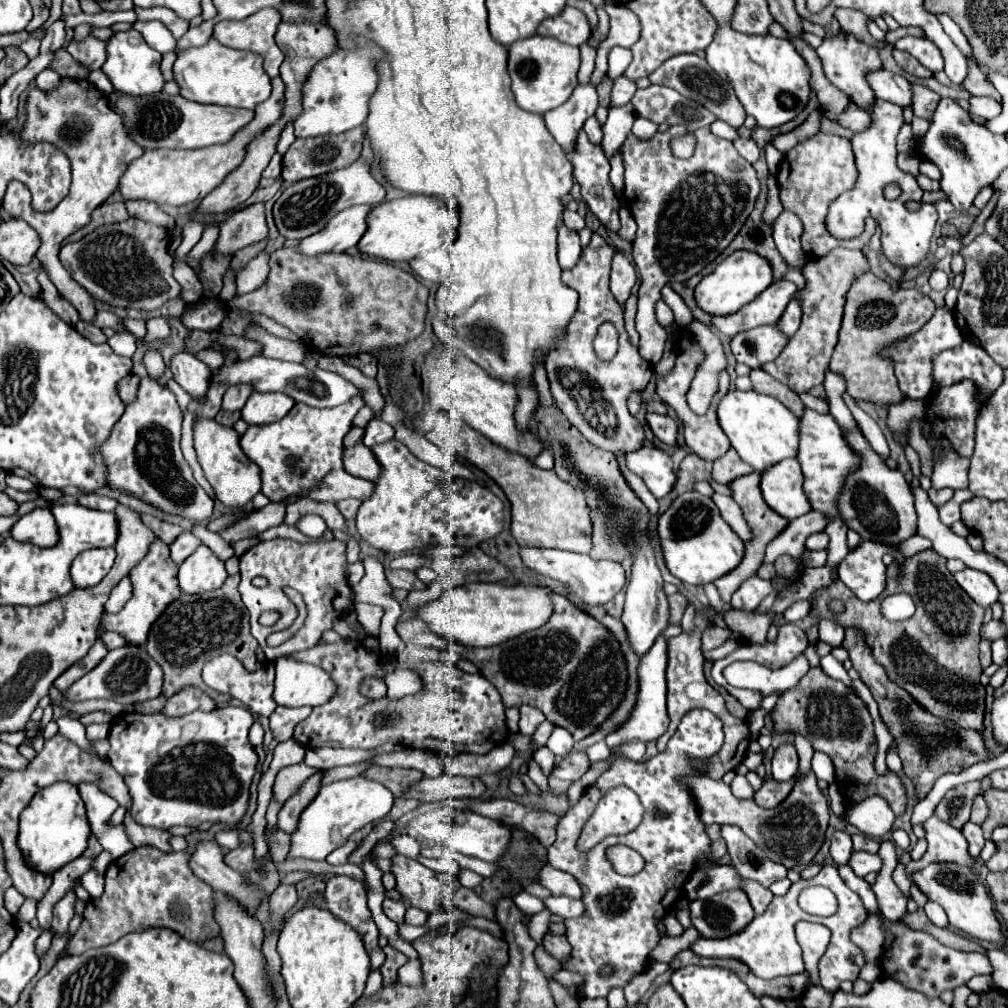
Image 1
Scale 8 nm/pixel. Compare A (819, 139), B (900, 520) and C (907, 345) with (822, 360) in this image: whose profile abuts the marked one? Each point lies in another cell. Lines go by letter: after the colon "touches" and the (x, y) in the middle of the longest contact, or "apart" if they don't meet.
A: touches (831, 251)
B: touches (824, 376)
C: apart

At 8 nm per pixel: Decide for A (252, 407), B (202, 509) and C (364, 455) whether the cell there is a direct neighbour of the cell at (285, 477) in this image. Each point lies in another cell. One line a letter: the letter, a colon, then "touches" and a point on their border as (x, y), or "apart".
A: touches (274, 421)
B: apart
C: touches (341, 457)

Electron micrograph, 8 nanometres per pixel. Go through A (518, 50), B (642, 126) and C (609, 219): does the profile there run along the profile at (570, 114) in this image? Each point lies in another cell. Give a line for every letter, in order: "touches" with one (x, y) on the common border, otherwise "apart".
A: touches (564, 102)
B: apart
C: touches (574, 140)

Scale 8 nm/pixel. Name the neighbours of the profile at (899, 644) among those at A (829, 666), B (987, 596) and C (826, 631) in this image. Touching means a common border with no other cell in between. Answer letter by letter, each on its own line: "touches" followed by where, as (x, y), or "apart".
A: apart
B: touches (966, 594)
C: touches (834, 621)

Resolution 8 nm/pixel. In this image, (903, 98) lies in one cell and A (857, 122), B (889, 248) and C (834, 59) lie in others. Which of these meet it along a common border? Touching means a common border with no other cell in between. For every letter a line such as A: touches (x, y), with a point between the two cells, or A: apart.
A: apart
B: touches (888, 101)
C: touches (867, 83)

